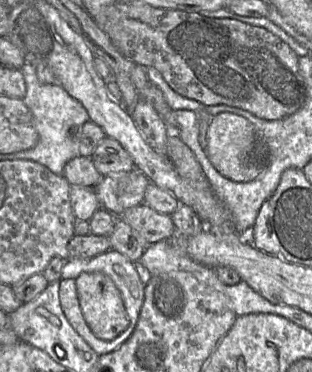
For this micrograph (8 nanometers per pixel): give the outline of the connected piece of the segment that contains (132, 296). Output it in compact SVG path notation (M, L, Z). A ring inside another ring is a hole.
M113 249L88 260L66 259L61 278L75 280L81 273L92 272L100 272L108 276L121 294L129 320L127 328L119 335L121 344L131 336L137 324L144 300L144 284L134 262Z

